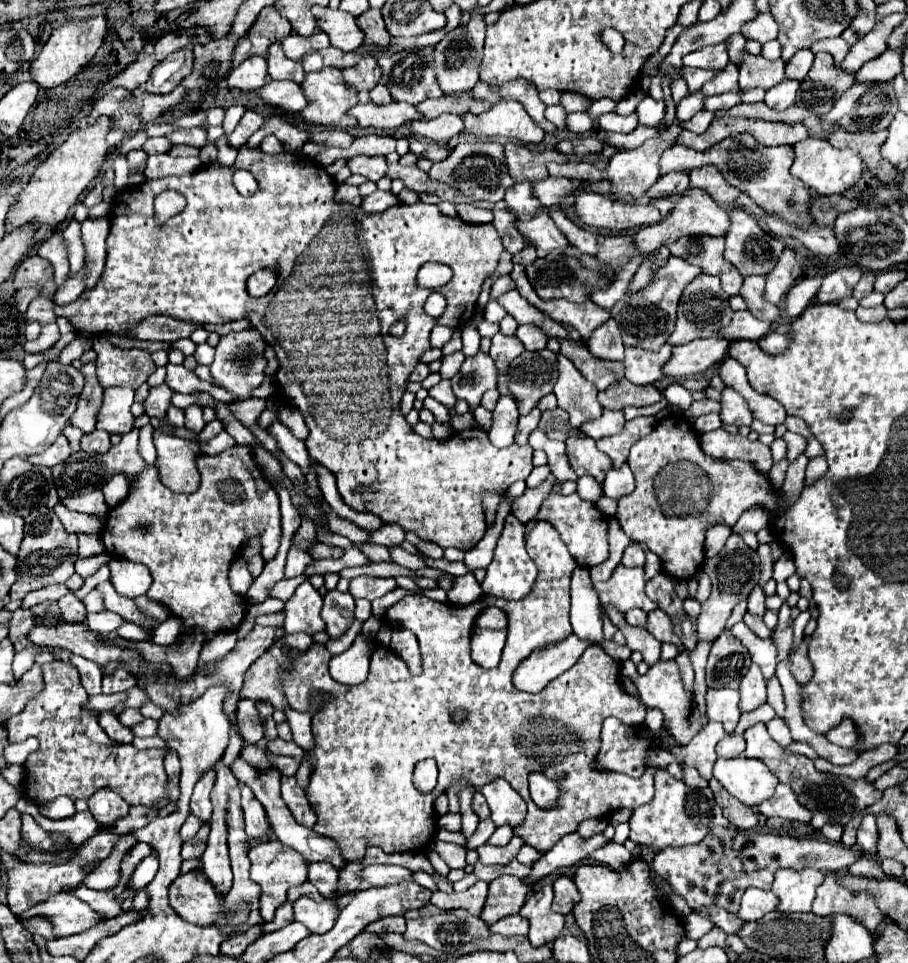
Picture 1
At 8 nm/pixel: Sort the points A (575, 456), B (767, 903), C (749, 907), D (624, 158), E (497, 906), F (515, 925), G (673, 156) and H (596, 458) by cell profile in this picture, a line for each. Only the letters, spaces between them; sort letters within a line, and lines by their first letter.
A H
B C
D
E
F
G

